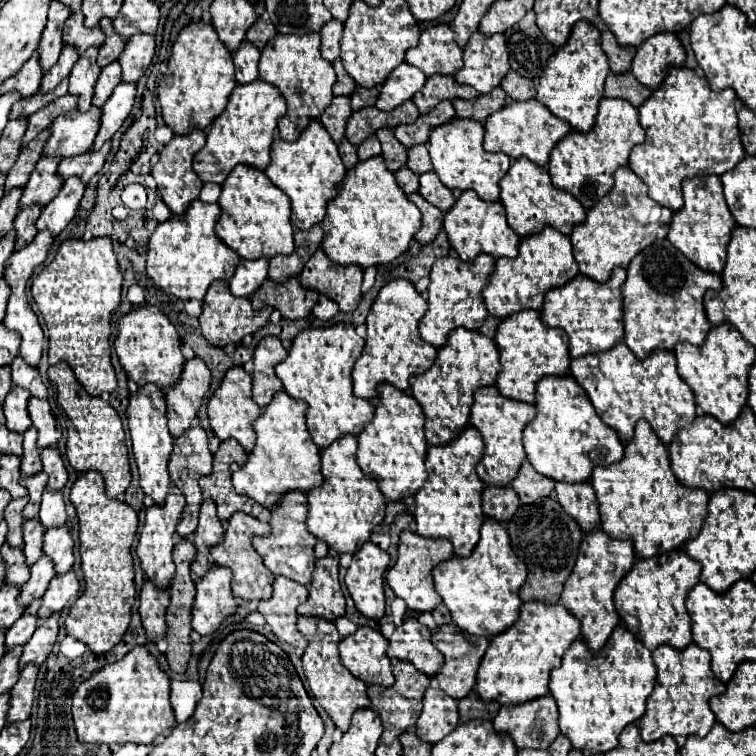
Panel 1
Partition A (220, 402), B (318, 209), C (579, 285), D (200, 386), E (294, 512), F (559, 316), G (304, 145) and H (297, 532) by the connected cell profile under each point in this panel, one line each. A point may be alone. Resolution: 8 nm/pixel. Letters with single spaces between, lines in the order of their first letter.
A
B G
C F
D
E H

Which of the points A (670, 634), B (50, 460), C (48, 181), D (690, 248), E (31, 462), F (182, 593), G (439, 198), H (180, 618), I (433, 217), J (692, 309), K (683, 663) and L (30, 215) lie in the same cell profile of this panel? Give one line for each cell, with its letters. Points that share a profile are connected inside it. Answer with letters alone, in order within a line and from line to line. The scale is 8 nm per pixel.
A
B
C
D
E
F H
G
I
J
K
L

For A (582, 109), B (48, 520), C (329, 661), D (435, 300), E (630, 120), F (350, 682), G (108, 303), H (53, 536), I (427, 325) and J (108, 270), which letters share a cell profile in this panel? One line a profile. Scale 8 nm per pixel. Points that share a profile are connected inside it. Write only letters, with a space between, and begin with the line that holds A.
A
B
C F
D I
E
G J
H

